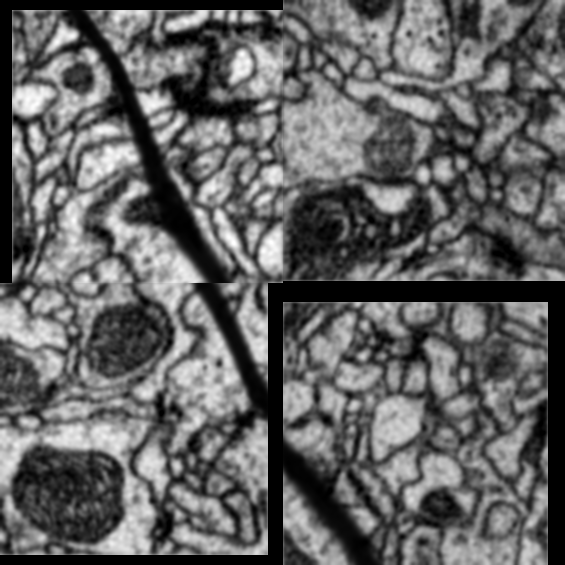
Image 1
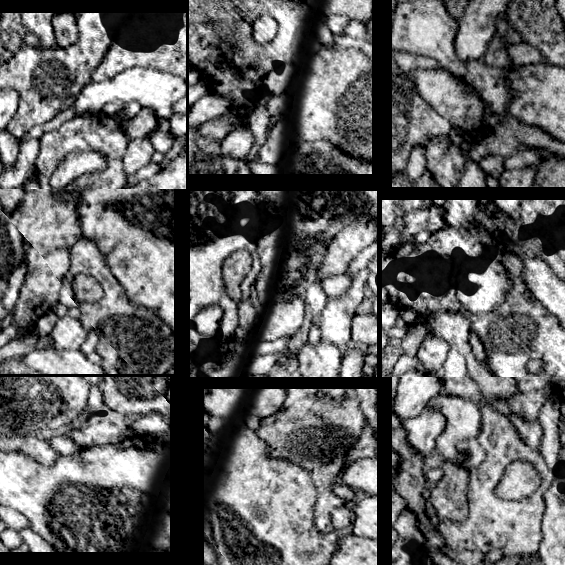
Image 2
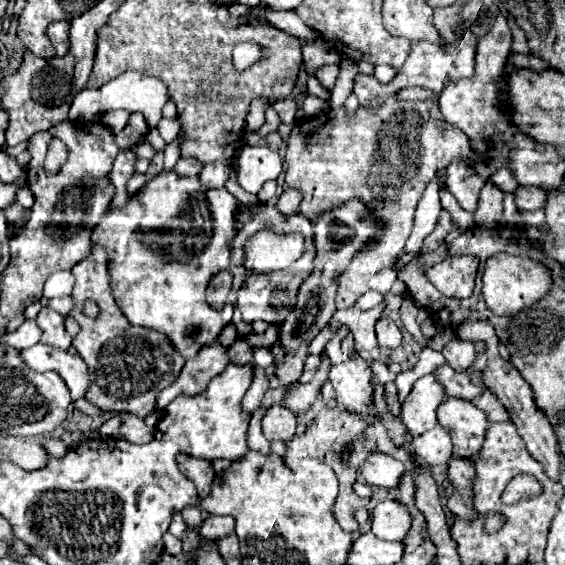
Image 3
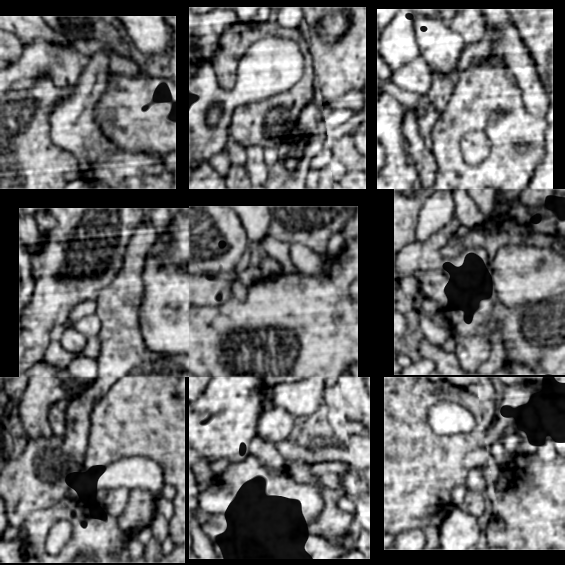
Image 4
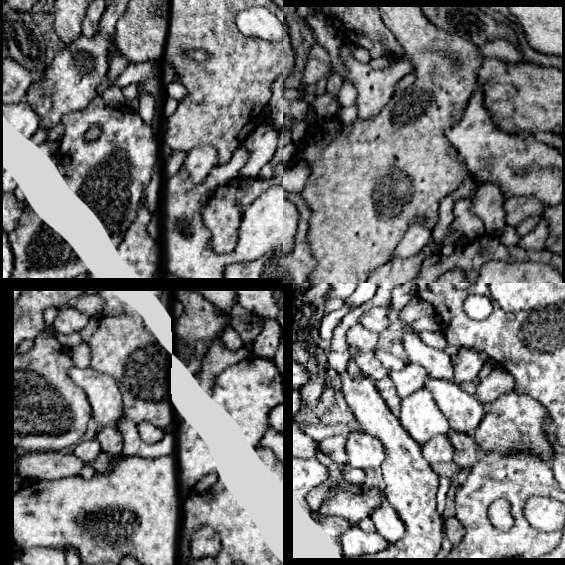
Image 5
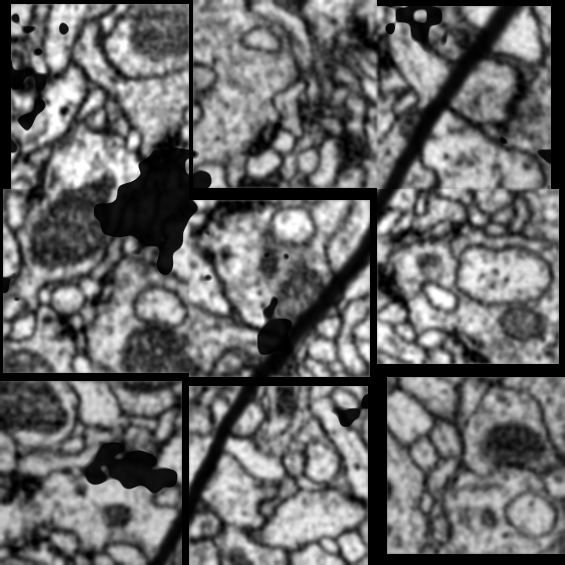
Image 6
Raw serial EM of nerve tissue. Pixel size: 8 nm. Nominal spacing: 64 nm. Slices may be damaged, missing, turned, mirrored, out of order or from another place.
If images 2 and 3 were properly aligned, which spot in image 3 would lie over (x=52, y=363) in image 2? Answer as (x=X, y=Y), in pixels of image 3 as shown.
(x=34, y=356)

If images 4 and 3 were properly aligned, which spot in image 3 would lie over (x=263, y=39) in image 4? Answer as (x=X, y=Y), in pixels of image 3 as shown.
(x=268, y=215)

